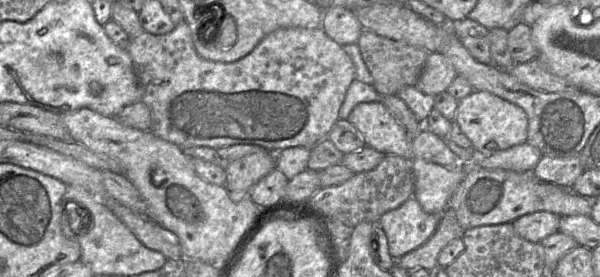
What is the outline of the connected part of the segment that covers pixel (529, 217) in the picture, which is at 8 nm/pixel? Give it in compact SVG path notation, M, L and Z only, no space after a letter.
M547 211L524 215L512 222L515 232L523 239L540 243L544 238L558 232L560 216Z

